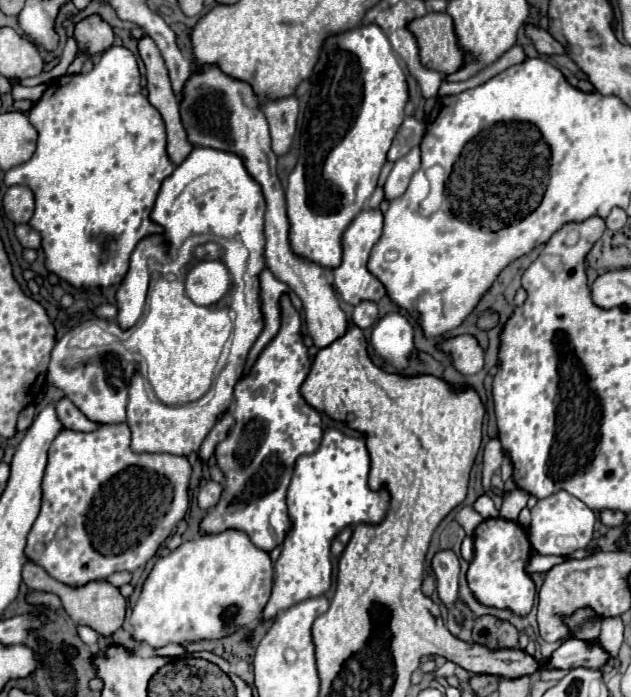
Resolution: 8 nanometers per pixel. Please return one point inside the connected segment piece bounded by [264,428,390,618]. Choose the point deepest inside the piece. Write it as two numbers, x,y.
329,490

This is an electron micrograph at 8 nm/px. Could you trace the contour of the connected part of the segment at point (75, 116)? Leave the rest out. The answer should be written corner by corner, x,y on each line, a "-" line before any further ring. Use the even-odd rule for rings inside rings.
110,46
86,74
66,74
52,80
28,112
30,124
38,130
36,152
28,162
10,168
4,176
6,186
24,184
34,192
36,208
28,224
42,236
46,268
76,288
120,284
136,240
156,232
148,224
148,212
152,212
156,192
164,176
172,174
174,164
166,154
164,120
140,90
136,55
124,46

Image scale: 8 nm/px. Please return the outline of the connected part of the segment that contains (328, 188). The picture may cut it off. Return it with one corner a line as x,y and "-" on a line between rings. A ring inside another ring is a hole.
376,24
358,26
324,40
320,58
312,72
310,102
302,122
302,148
296,168
288,178
286,208
290,220
292,252
304,260
316,262
322,268
338,268
342,262
342,234
348,224
364,208
364,202
378,186
380,168
386,162
388,148
404,120
404,106
408,102
408,84
404,70
392,52
390,40

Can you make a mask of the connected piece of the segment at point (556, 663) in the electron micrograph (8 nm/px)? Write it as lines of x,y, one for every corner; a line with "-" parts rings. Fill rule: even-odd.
568,638
550,658
552,668
602,668
610,654
600,644
584,644
582,640

